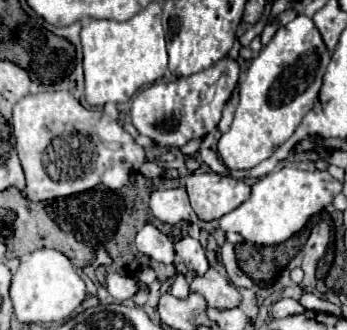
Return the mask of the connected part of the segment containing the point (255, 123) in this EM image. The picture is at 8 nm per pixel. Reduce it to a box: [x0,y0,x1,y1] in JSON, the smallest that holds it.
[217,16,331,168]

